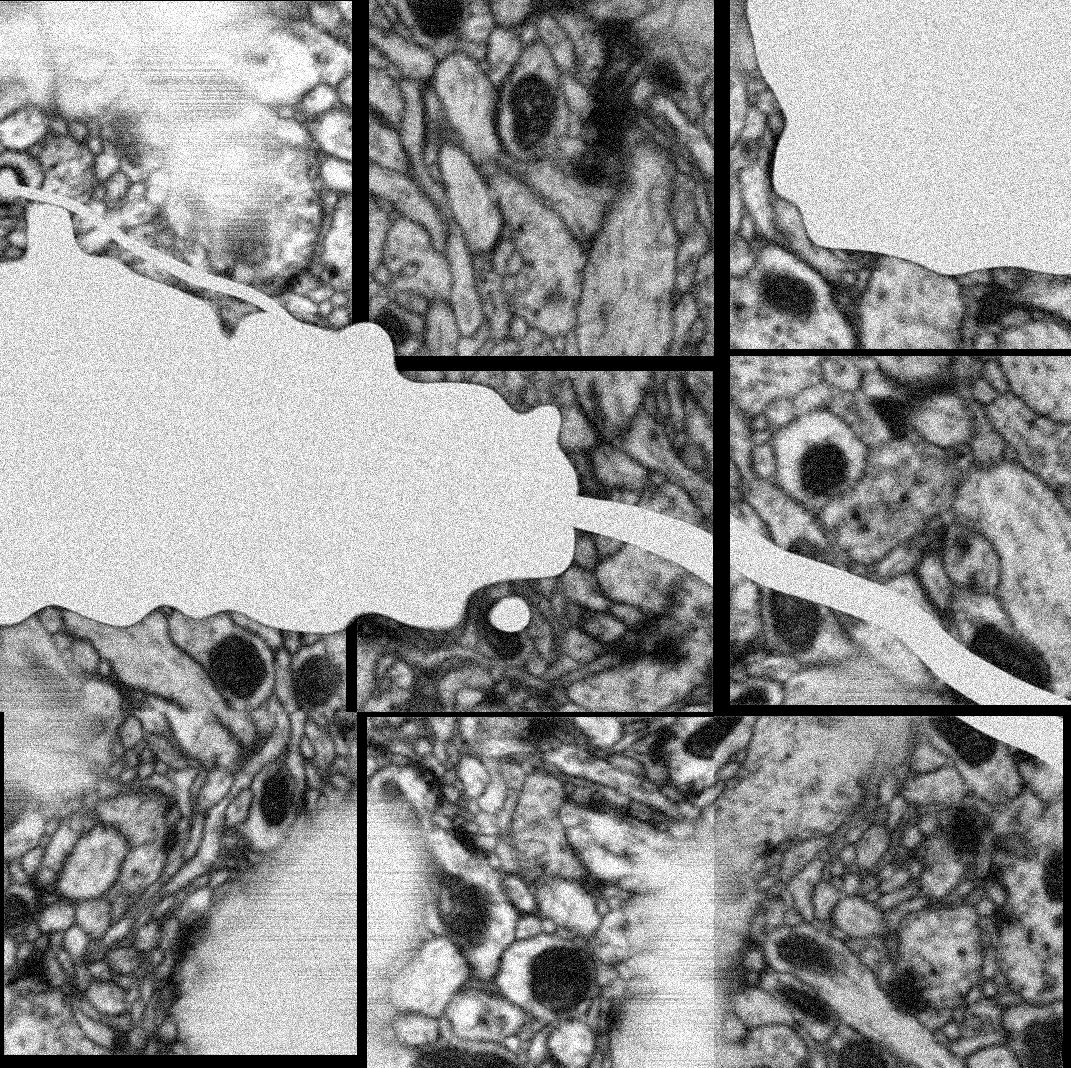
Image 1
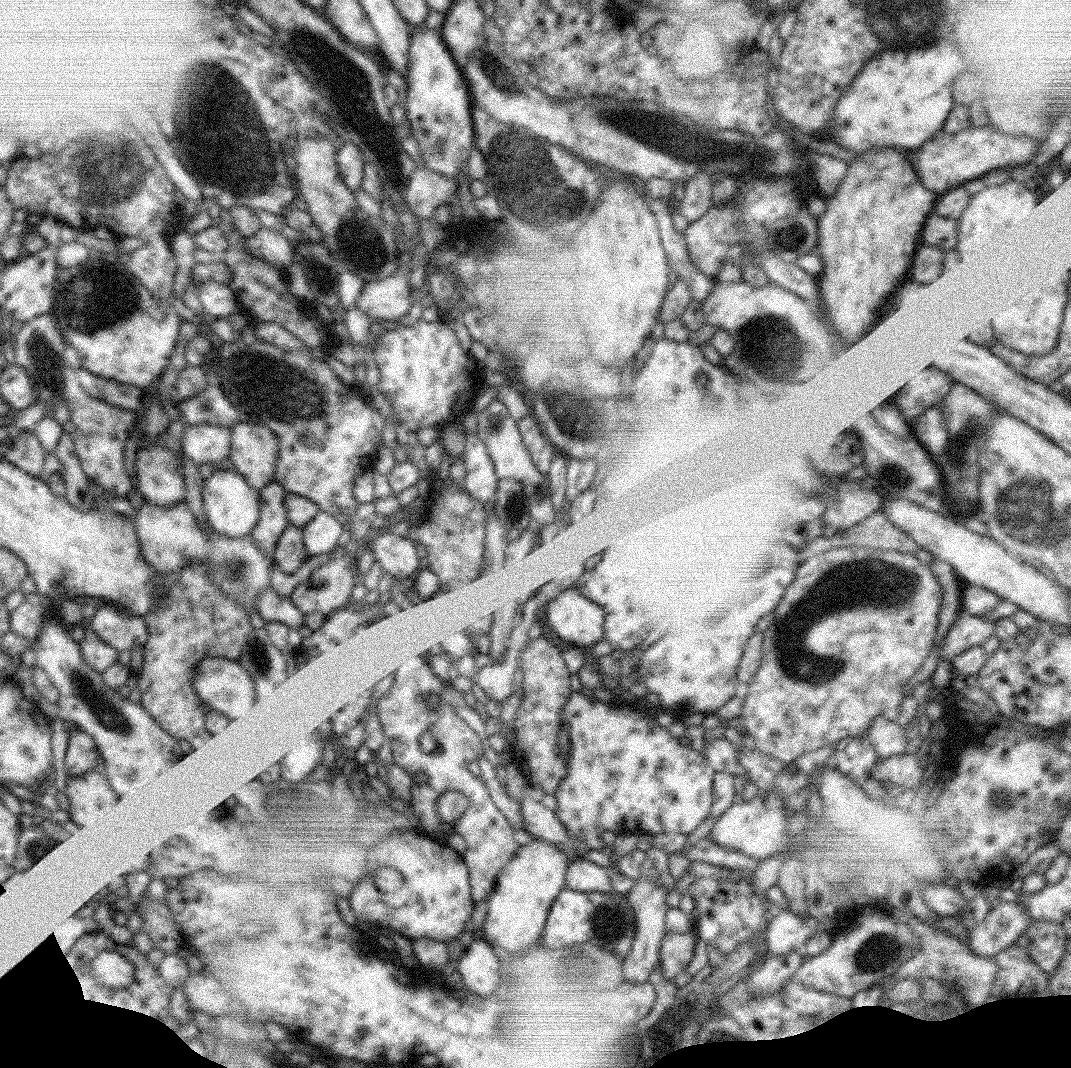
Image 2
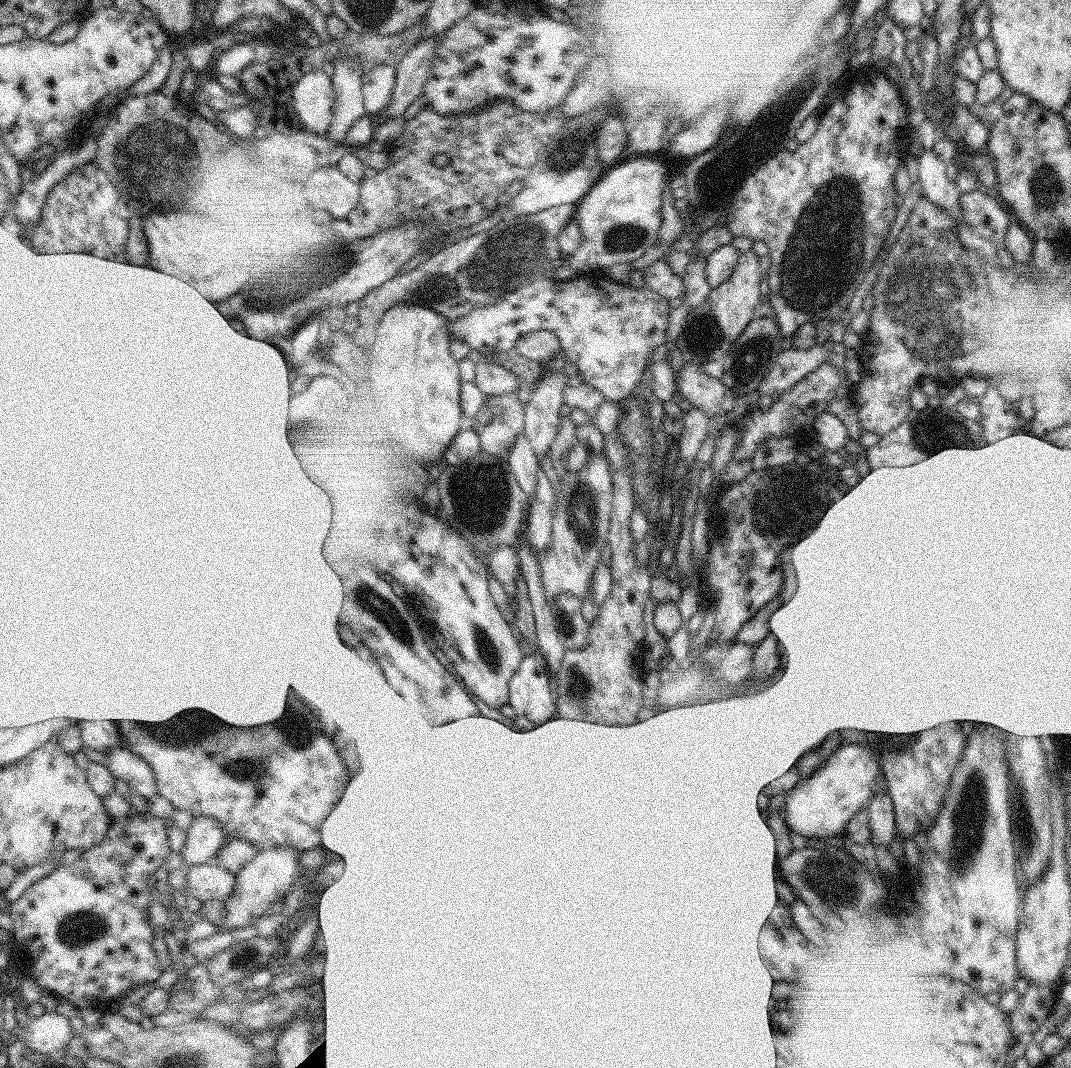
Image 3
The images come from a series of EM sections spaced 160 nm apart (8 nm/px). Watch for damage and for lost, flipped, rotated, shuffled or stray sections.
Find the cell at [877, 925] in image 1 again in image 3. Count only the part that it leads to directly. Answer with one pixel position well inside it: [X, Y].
[210, 884]

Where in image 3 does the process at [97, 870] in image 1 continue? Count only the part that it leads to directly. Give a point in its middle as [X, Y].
[1042, 953]

